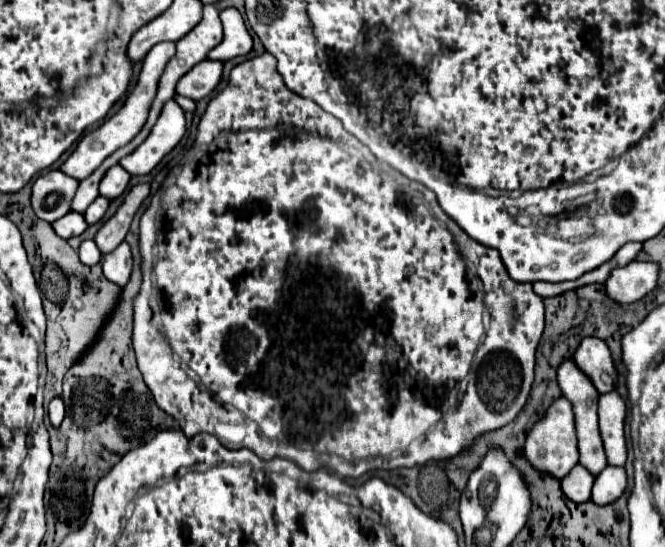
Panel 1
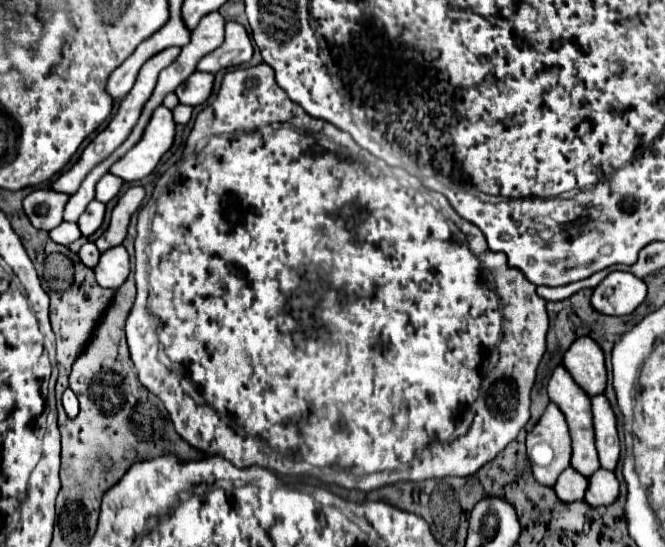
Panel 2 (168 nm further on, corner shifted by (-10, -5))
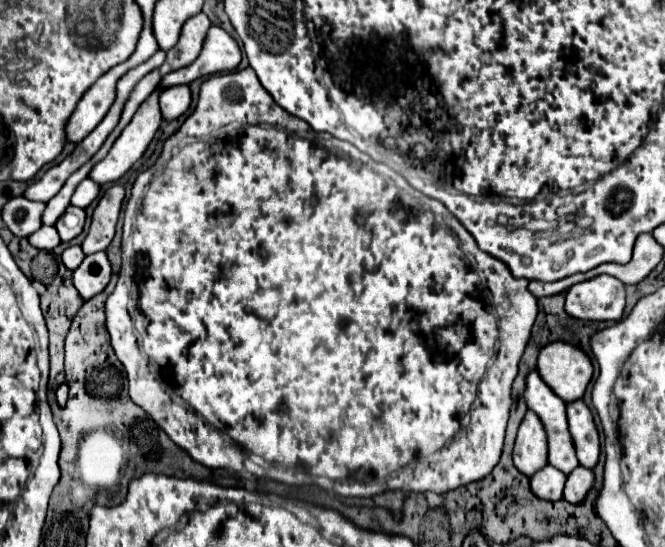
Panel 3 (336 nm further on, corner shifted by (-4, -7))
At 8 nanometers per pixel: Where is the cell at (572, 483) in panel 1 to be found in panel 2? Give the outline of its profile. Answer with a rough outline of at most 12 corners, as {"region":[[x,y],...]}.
{"region":[[568,468],[552,490],[562,502],[582,500],[586,476]]}

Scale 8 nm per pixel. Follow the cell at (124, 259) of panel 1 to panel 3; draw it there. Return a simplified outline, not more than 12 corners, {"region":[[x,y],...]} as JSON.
{"region":[[106,252],[86,256],[74,270],[84,300],[100,294],[112,278]]}

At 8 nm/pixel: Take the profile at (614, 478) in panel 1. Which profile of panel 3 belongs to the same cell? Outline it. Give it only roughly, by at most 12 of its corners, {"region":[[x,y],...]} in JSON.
{"region":[[578,466],[568,474],[564,500],[580,504],[594,486],[594,472]]}

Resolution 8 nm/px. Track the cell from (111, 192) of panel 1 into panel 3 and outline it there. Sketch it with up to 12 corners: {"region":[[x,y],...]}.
{"region":[[86,178],[72,196],[72,204],[86,208],[100,194],[100,184]]}

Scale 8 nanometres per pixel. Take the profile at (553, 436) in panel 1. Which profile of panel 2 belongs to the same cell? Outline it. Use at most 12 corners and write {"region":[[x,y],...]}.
{"region":[[548,404],[526,436],[534,478],[554,486],[570,466],[570,434]]}

